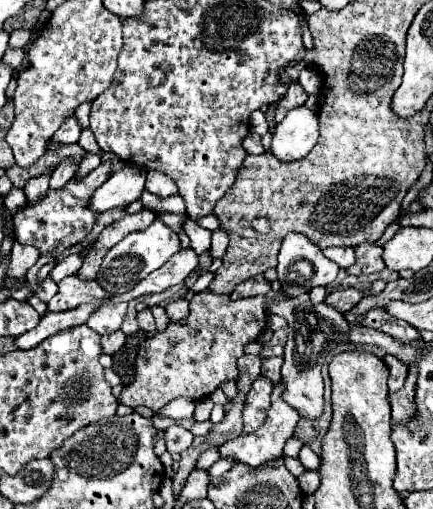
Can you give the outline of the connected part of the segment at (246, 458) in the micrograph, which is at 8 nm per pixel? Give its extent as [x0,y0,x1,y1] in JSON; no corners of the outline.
[220,384,300,466]

